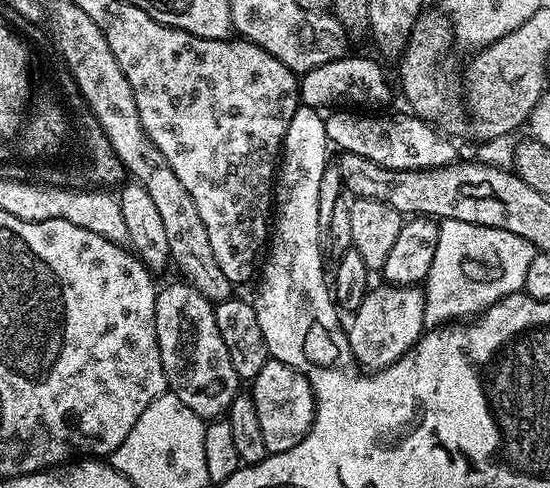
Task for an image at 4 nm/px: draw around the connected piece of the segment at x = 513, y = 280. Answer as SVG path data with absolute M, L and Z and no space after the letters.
M459 220L442 221L435 260L431 260L431 272L427 272L423 283L426 327L472 319L499 300L522 293L534 253L533 245L523 240L523 236L515 236L515 232Z

